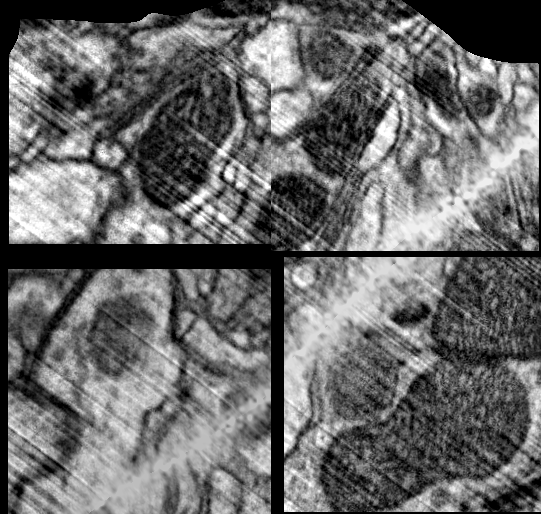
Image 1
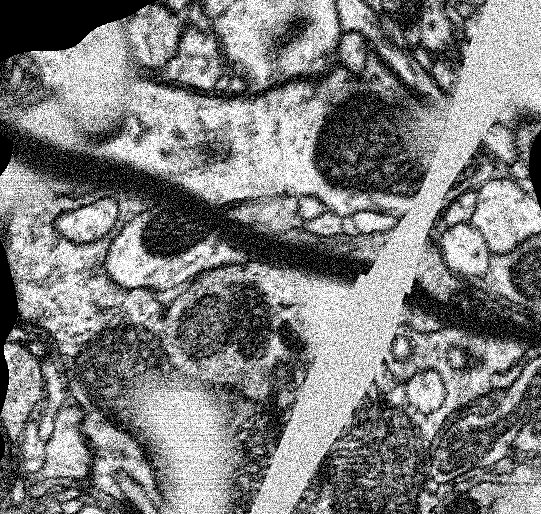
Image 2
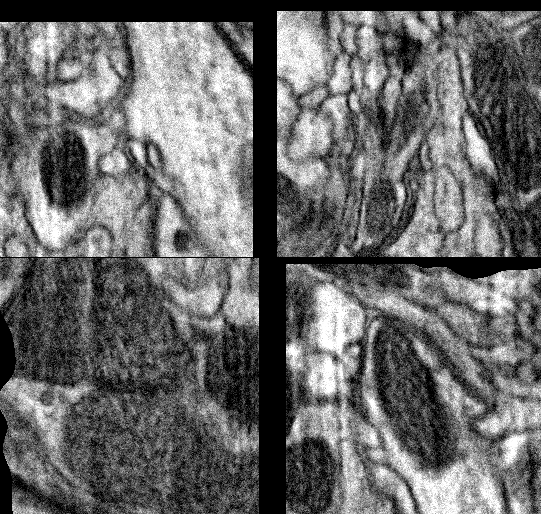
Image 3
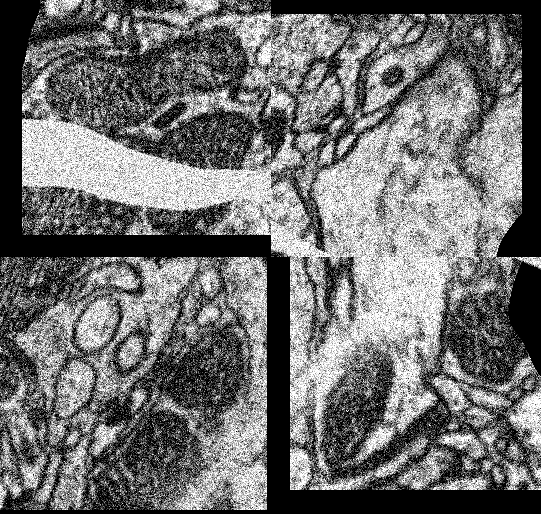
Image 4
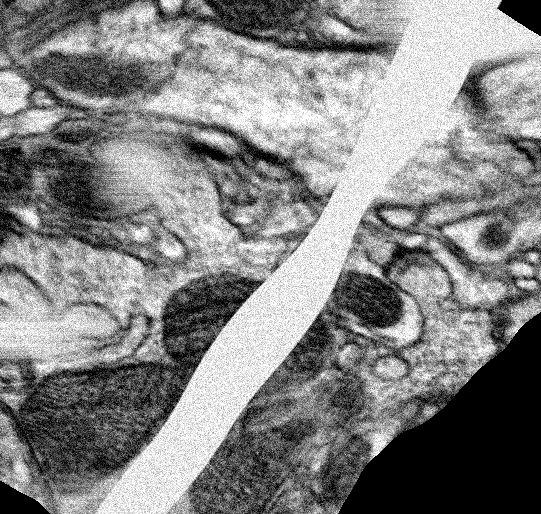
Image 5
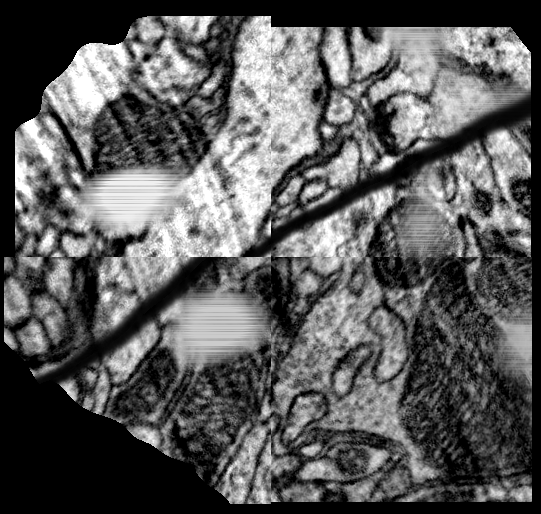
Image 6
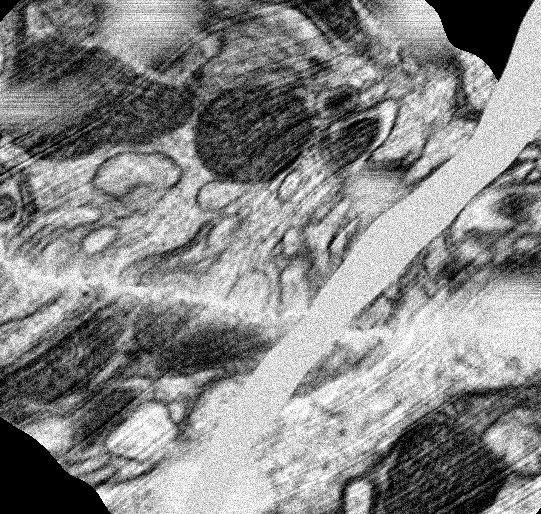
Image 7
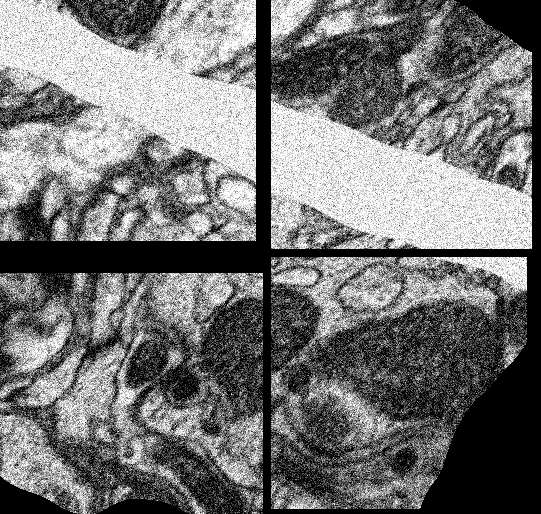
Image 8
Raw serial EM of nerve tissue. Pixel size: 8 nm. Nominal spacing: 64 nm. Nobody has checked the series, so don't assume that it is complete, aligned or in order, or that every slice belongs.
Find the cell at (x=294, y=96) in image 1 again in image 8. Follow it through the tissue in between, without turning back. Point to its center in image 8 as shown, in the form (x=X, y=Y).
(x=343, y=22)

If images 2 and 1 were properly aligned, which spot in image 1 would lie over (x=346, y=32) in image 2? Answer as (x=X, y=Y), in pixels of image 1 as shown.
(x=91, y=154)

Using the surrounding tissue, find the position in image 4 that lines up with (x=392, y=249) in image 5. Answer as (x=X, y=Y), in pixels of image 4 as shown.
(x=318, y=134)

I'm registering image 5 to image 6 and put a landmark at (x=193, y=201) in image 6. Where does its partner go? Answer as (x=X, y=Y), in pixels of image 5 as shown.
(x=203, y=46)

